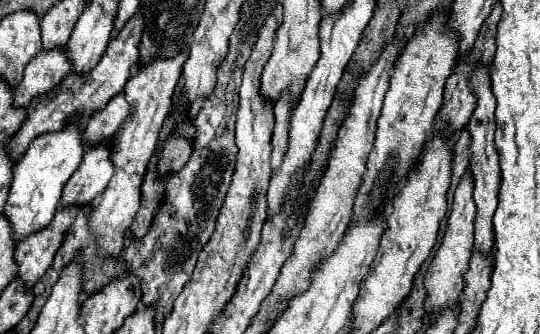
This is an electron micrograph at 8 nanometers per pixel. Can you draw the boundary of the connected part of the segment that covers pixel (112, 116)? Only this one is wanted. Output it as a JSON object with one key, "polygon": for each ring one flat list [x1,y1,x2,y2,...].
{"polygon":[[123,93,109,99,103,111,97,111,89,117,85,125,85,145,95,145,111,139,121,123,129,117,129,103,125,101]]}

